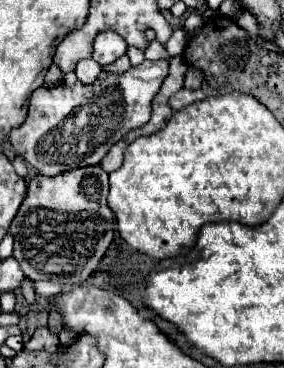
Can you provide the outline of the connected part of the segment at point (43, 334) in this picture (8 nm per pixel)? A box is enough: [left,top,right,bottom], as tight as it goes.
[24,326,60,352]

